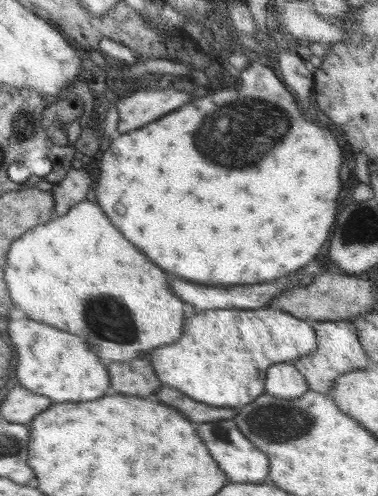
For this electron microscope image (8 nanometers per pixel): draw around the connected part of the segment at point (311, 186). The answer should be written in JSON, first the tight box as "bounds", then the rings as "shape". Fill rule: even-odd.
{"bounds":[94,62,342,286],"shape":[[[251,62],[246,70],[236,74],[242,80],[238,88],[228,88],[228,90],[220,90],[216,94],[204,96],[200,100],[185,104],[184,108],[178,108],[178,110],[168,113],[168,116],[164,116],[160,120],[153,120],[152,124],[148,124],[144,128],[138,128],[128,134],[115,135],[112,144],[103,152],[102,161],[99,164],[100,178],[96,184],[96,190],[94,190],[96,203],[102,207],[102,211],[106,212],[106,216],[112,220],[112,224],[128,240],[132,240],[132,244],[136,244],[150,260],[154,260],[160,268],[174,272],[186,280],[194,280],[200,284],[214,284],[214,286],[270,282],[270,280],[282,278],[282,276],[290,274],[290,270],[298,270],[304,264],[308,264],[310,260],[314,260],[314,256],[320,252],[322,244],[326,242],[326,238],[332,230],[332,224],[334,224],[336,212],[338,212],[336,202],[338,202],[338,196],[342,190],[342,180],[340,180],[342,149],[332,132],[314,122],[308,122],[298,112],[300,99],[286,89],[286,84],[280,81],[270,68]]]}

